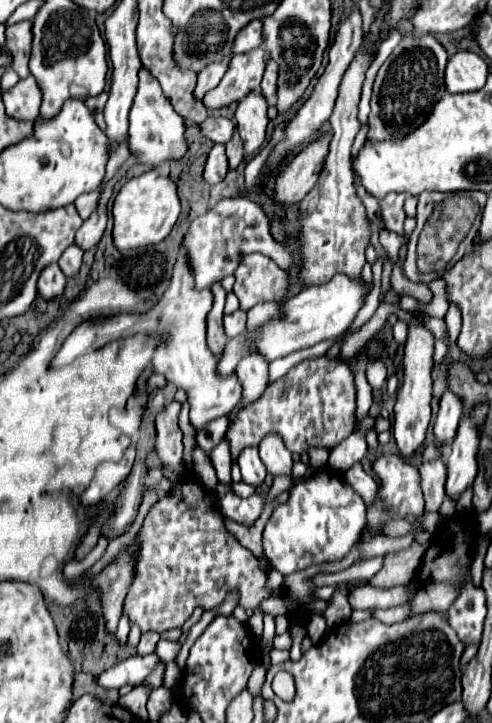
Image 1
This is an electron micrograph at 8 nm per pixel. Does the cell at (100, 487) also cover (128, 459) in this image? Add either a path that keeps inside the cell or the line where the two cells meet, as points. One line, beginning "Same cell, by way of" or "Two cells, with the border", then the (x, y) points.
Same cell, by way of (115, 472)

